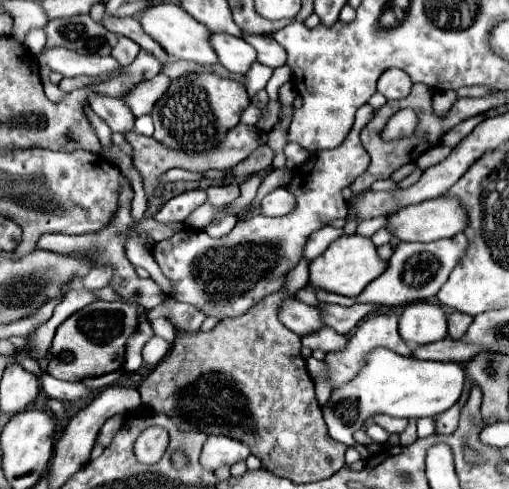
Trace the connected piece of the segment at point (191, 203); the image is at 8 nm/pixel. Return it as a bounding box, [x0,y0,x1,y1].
[155,189,207,221]

